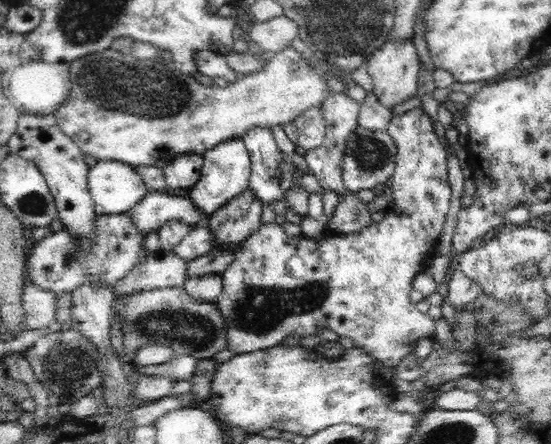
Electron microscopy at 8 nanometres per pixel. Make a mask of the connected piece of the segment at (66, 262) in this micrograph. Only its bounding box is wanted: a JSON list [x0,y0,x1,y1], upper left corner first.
[26,213,155,295]

